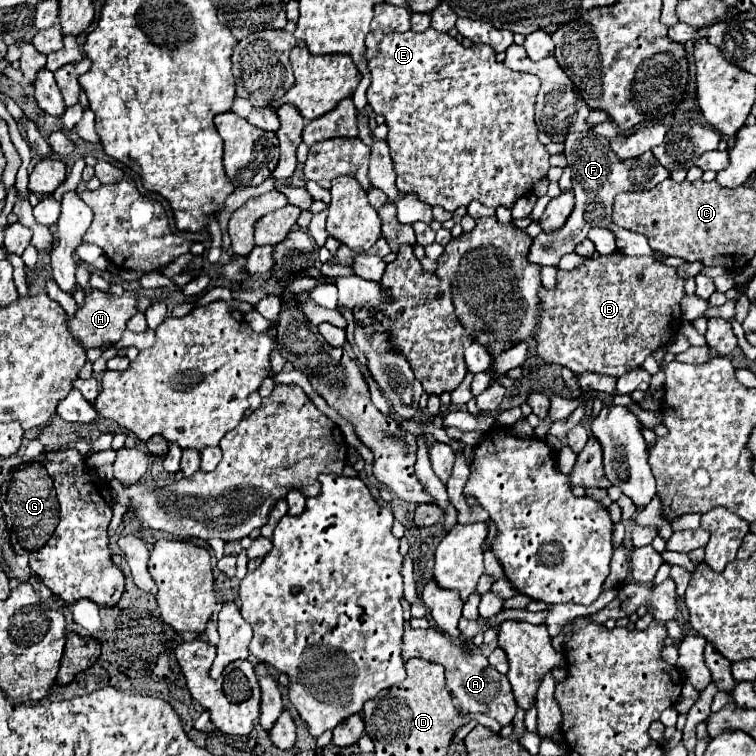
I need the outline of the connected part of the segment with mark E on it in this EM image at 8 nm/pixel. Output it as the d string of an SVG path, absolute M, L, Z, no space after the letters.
M427 28L421 34L413 32L413 30L409 30L409 32L393 32L393 34L387 34L387 38L383 38L383 42L379 46L379 54L369 60L369 70L371 70L371 86L367 90L367 100L373 106L375 114L383 114L385 116L385 122L389 126L387 144L389 144L389 150L391 150L393 168L395 168L395 174L397 174L397 188L399 188L401 194L415 192L429 206L443 206L449 212L453 212L457 206L467 206L471 200L477 200L477 202L481 202L487 208L497 208L501 204L511 208L519 196L529 194L533 184L547 176L549 152L537 140L537 132L539 130L537 130L535 118L533 118L535 96L539 92L539 78L535 78L533 74L507 70L501 62L495 60L495 52L489 46L473 44L471 48L465 48L461 42L457 42L447 32L437 32L433 28Z

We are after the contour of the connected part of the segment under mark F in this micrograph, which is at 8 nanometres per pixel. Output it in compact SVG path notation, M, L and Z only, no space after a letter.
M583 132L583 134L569 134L565 140L565 156L573 172L573 188L575 188L575 208L569 214L567 222L559 230L551 232L541 232L531 246L529 260L539 264L539 266L557 266L561 256L567 252L573 252L573 248L587 238L587 232L593 226L607 228L611 220L611 206L613 200L619 192L629 192L629 190L647 190L663 182L669 174L655 162L651 152L645 152L643 156L621 160L609 146L607 138L599 138L597 134Z

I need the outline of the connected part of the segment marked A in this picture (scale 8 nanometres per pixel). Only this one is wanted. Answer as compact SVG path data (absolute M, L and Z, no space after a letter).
M407 628L405 636L403 636L403 658L423 658L435 664L445 666L445 678L447 678L447 686L451 696L457 700L461 712L465 714L487 714L491 718L495 718L501 726L511 724L513 716L515 716L515 698L511 692L511 684L507 680L507 676L503 676L501 672L493 670L491 664L487 662L487 658L483 654L471 654L465 648L453 644L453 640L449 636L445 636L443 632L435 630L435 628L427 628L427 630L413 630Z

